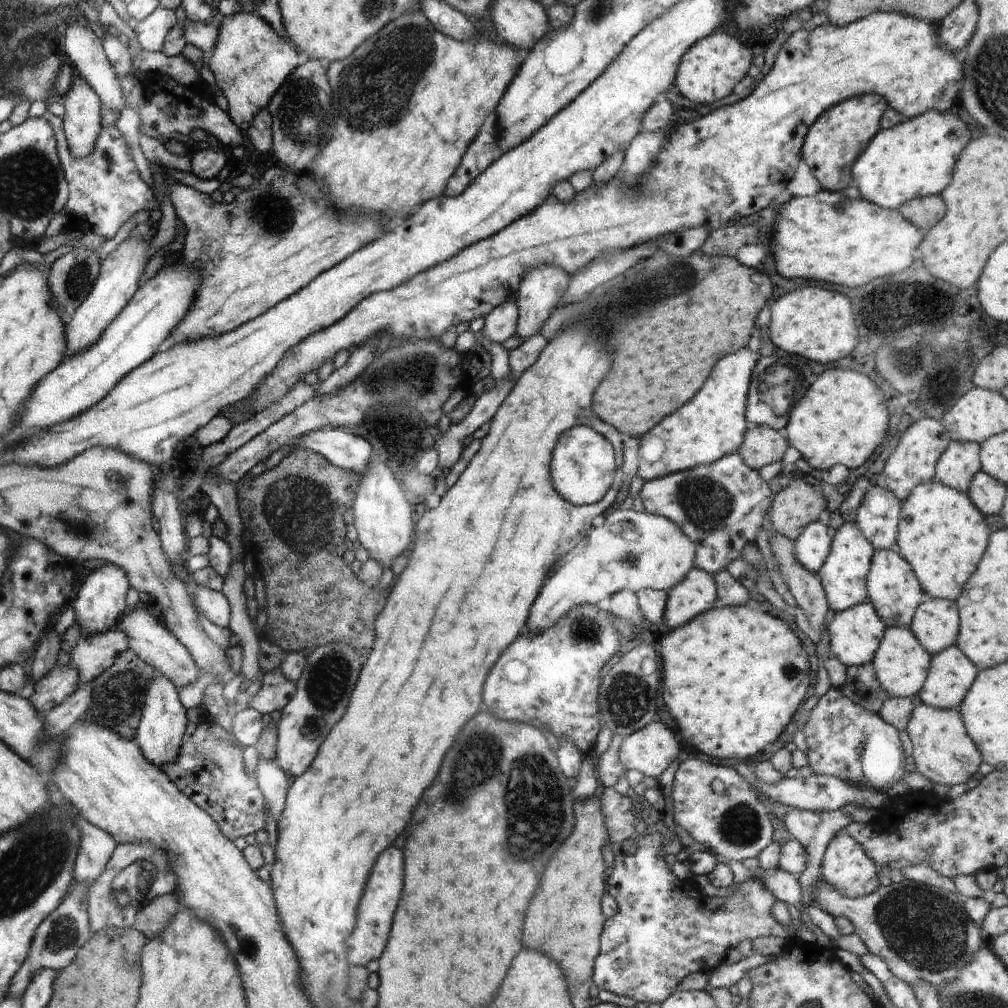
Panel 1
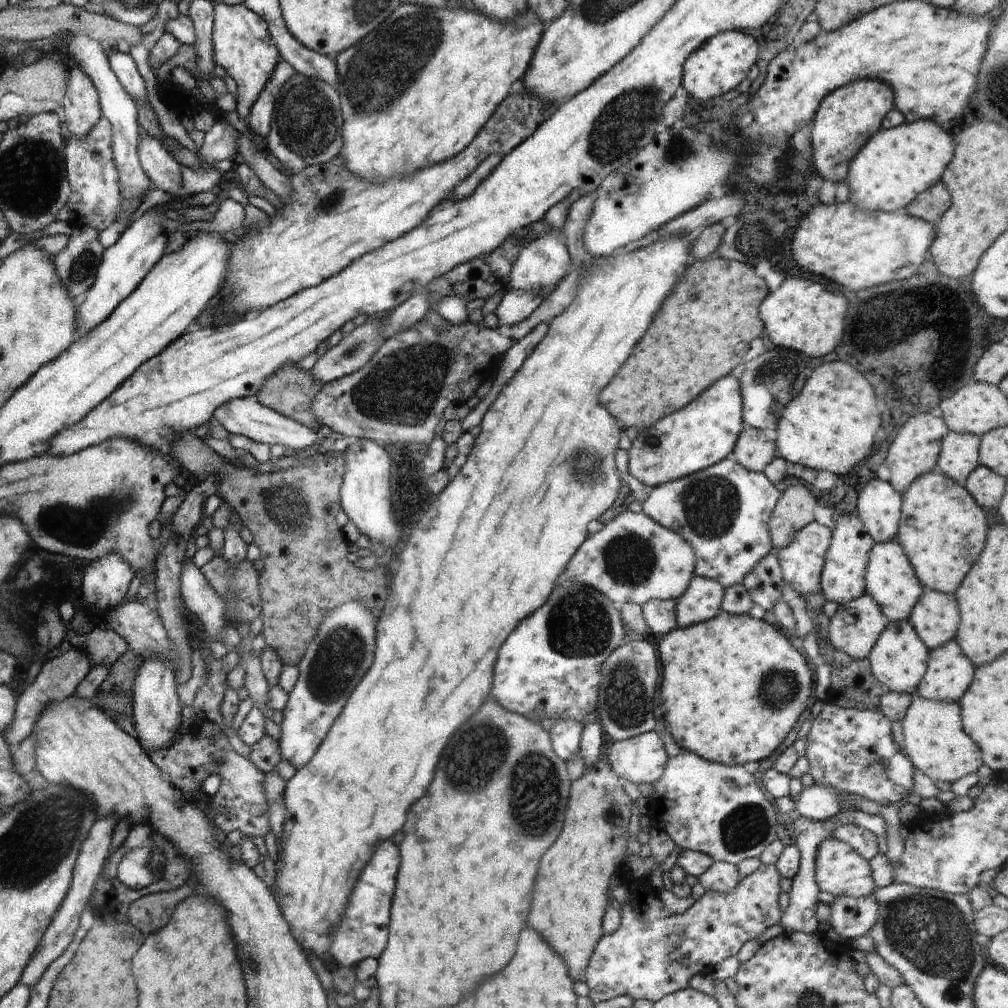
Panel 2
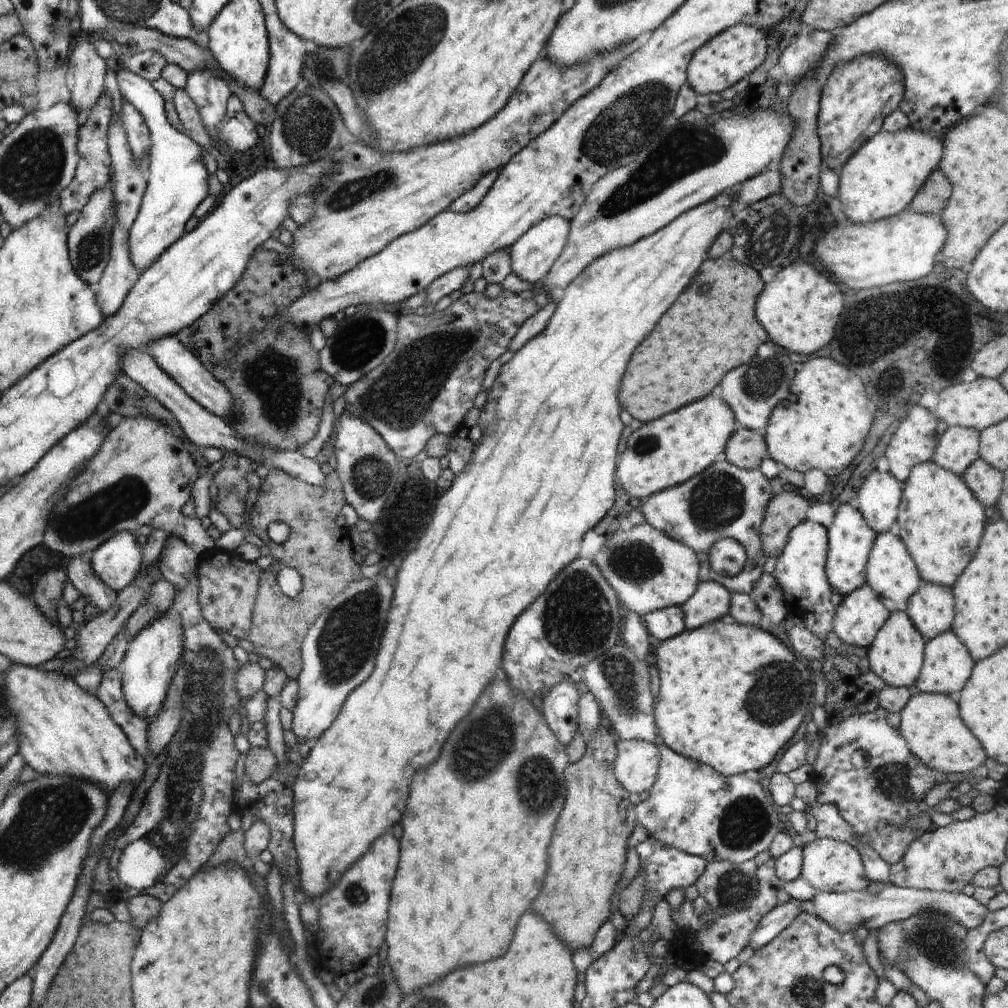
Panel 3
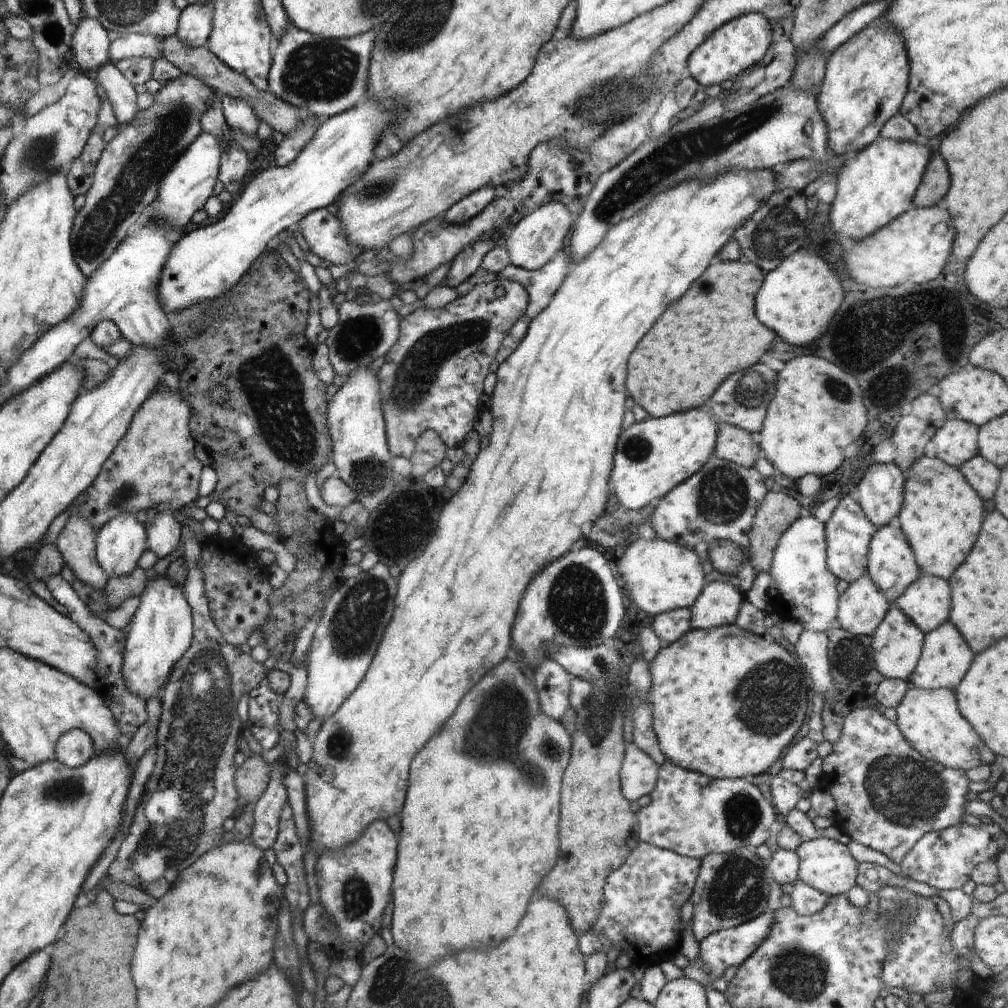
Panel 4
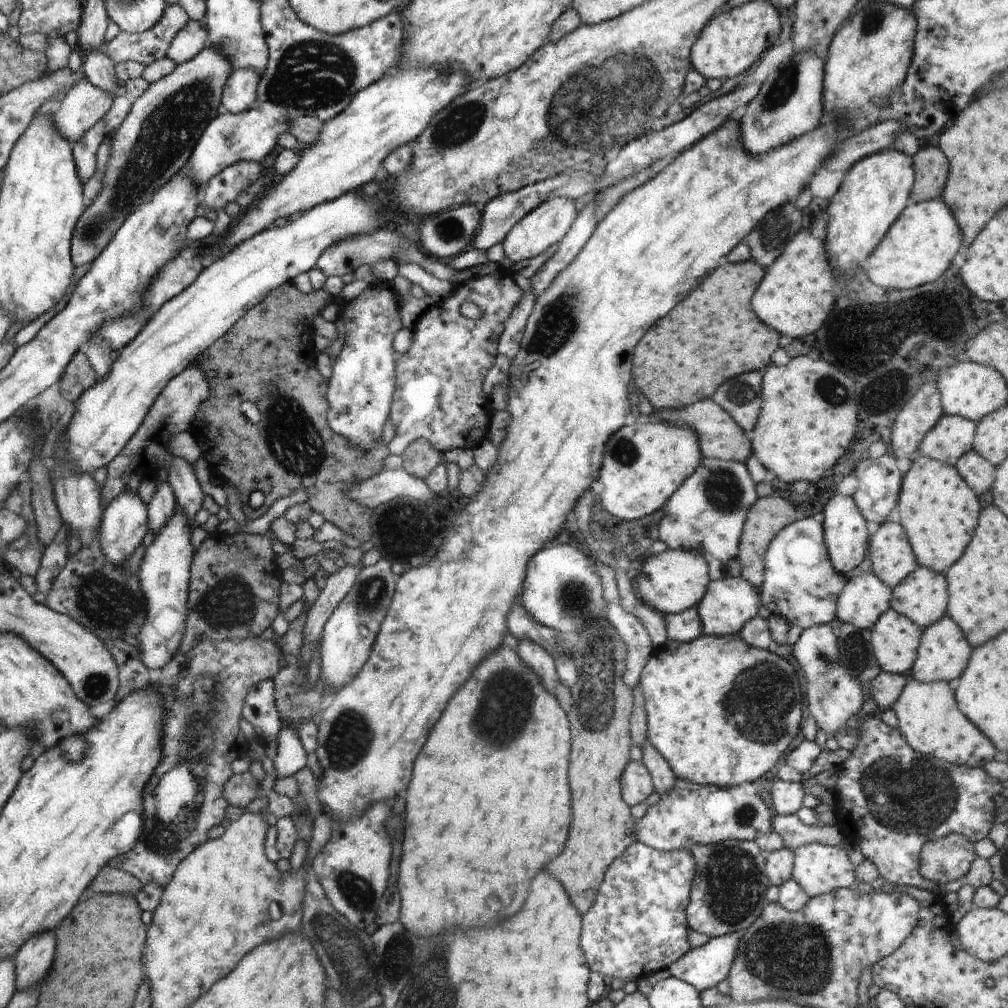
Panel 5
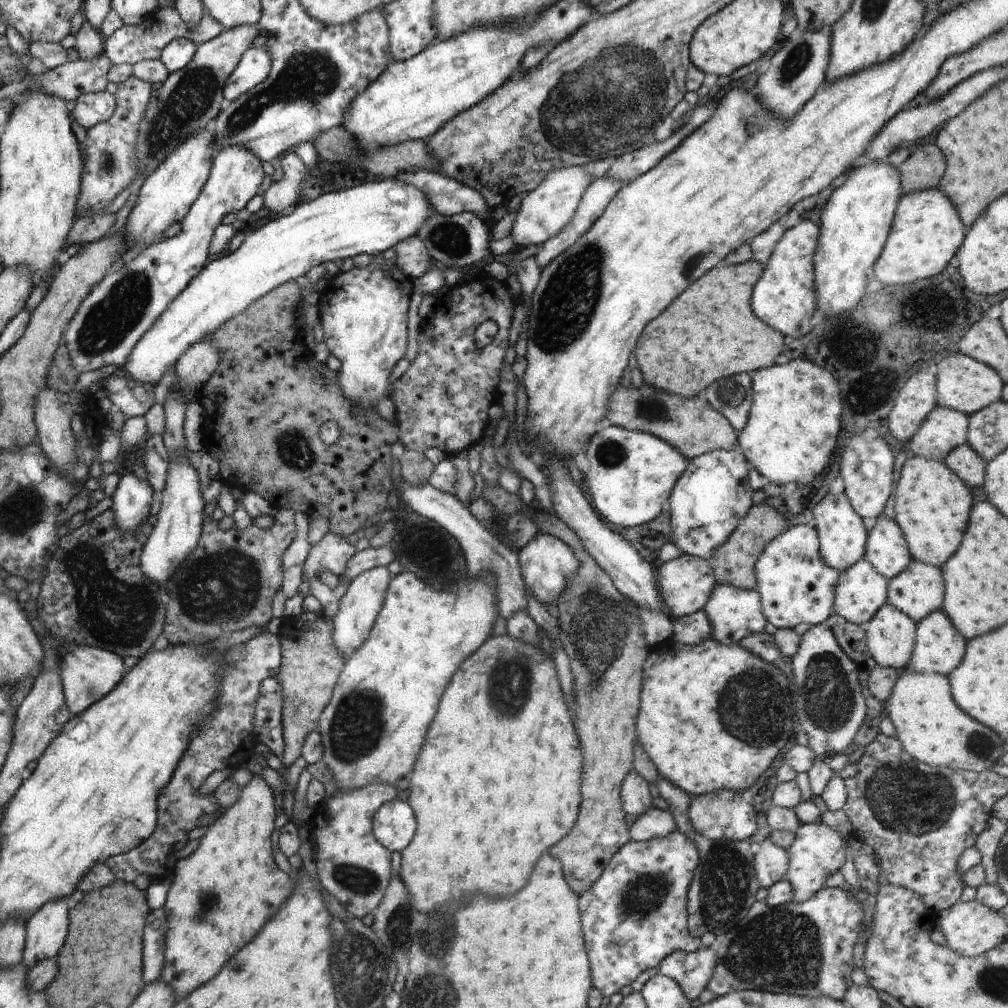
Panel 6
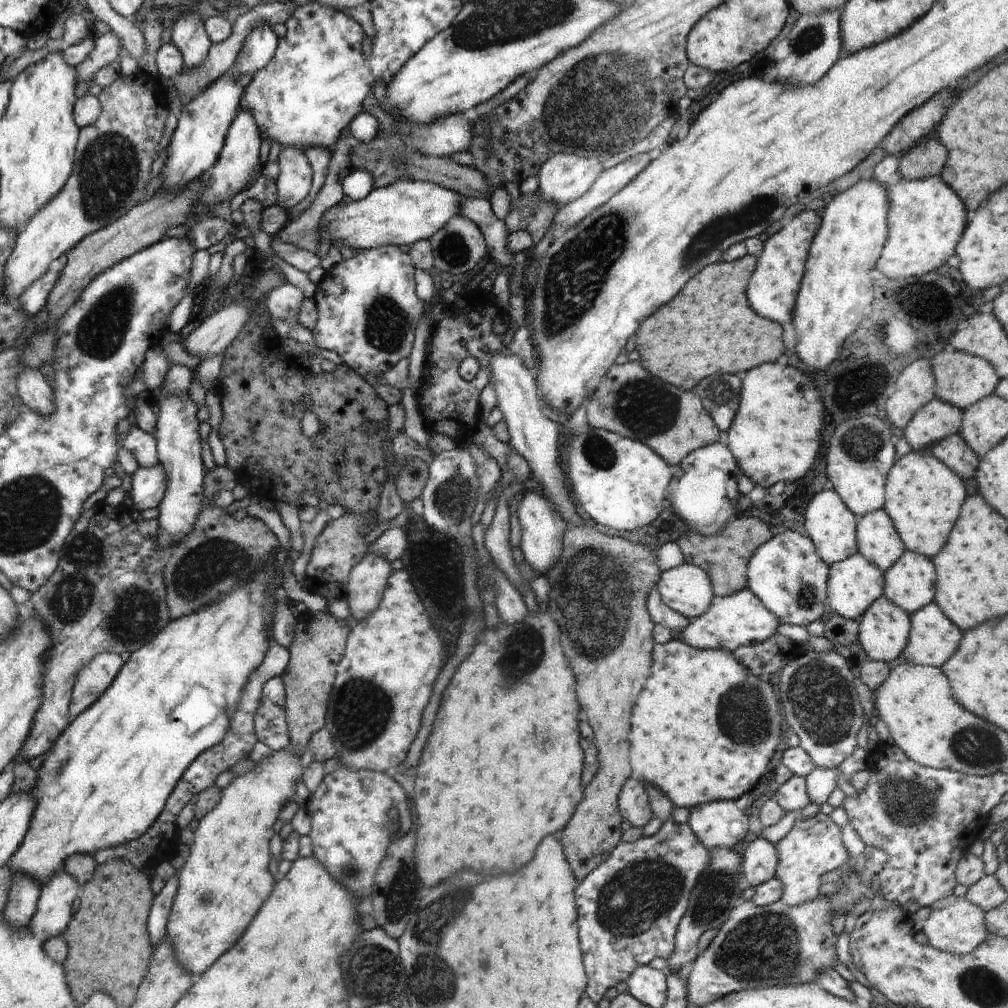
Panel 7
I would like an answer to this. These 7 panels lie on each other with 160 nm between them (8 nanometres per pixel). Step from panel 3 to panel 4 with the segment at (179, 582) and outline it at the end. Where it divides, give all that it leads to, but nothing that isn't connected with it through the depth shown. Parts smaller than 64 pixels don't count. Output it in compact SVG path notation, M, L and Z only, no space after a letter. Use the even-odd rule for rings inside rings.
M158 510L148 528L148 548L156 554L158 560L170 556L181 545L182 528L174 515Z

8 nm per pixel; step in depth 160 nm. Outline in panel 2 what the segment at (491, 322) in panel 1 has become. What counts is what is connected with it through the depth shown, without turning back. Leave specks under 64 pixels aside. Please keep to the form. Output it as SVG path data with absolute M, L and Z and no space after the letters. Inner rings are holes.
M508 289L495 310L499 326L514 326L527 319L543 302L545 296L546 294L540 291Z

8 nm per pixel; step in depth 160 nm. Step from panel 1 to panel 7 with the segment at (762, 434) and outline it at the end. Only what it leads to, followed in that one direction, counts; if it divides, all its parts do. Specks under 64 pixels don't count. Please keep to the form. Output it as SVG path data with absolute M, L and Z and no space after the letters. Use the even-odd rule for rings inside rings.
M628 362L624 366L613 364L593 392L586 416L590 427L639 440L674 467L692 451L716 443L723 437L694 392L684 392L672 384L662 384L638 362Z

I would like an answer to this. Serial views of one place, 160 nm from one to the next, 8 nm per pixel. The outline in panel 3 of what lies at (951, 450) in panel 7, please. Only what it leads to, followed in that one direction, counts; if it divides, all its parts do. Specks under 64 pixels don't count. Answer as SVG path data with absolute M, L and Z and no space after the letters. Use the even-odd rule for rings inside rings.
M978 458L966 469L962 477L972 494L984 507L999 502L1003 487L1003 472Z

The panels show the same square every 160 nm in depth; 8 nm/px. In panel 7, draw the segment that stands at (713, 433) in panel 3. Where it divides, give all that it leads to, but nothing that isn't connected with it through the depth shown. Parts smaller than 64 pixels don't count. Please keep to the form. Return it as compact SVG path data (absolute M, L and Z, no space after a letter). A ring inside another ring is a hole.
M590 427L586 432L578 434L570 442L570 456L568 456L568 483L572 484L572 499L582 506L582 510L596 523L604 524L618 531L636 532L640 526L648 526L654 522L665 507L667 488L674 466L665 462L647 444L636 439L624 438L615 432Z

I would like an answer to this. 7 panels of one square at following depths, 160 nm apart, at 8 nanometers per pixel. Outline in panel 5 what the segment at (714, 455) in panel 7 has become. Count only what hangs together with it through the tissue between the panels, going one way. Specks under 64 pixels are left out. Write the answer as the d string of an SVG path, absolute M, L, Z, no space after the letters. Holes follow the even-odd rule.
M703 456L698 468L684 480L678 490L667 500L658 525L659 540L664 542L668 549L684 549L702 555L708 563L710 580L740 577L739 542L749 508L758 498L755 484L743 462L725 461Z

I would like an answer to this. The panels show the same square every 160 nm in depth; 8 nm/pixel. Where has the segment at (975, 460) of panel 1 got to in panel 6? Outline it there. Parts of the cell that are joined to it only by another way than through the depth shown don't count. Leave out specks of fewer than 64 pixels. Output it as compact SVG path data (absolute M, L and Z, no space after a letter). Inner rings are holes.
M937 404L905 448L909 455L943 462L952 448L967 442L967 432L967 414Z

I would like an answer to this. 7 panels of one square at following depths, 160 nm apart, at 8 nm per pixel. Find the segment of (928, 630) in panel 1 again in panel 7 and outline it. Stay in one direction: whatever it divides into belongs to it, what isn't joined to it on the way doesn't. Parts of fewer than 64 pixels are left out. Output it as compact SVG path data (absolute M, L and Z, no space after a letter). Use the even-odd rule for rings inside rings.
M904 550L883 574L883 595L908 615L934 601L936 572L926 556Z

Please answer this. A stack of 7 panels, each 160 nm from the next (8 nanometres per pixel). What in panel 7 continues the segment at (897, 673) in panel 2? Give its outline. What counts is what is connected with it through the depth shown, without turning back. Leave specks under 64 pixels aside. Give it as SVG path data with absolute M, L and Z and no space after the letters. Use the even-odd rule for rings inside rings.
M885 596L874 600L860 616L859 642L869 659L890 662L906 648L910 633L910 615Z

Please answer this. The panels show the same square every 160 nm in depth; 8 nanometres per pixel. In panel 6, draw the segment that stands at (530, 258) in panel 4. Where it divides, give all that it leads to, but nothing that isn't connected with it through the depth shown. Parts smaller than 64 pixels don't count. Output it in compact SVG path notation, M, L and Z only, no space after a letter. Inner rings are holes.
M587 164L564 166L548 172L538 188L522 196L518 216L511 230L511 236L518 247L532 244L541 246L546 240L554 238L572 220L580 199L592 181L591 167Z

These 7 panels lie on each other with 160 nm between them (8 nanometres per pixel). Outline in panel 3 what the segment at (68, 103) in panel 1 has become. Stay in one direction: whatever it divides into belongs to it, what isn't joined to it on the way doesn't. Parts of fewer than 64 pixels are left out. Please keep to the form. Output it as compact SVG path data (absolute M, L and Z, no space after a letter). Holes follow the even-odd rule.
M83 35L67 61L66 82L70 91L69 103L85 117L106 92L103 87L106 74L105 57L96 54L93 40Z

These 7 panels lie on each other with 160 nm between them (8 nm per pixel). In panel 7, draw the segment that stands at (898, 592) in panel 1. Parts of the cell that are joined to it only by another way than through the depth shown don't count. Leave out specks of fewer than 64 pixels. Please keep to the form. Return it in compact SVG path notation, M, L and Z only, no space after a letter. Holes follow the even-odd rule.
M882 508L857 518L856 544L861 556L886 572L902 554L904 544Z

